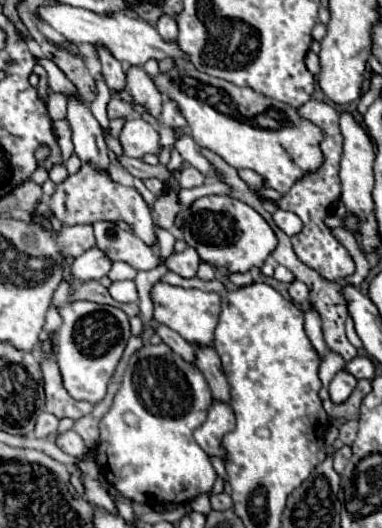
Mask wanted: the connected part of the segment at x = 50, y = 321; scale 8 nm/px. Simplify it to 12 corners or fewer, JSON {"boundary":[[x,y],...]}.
{"boundary":[[50,306],[39,340],[48,339],[52,331],[58,331],[62,318],[58,310]]}

